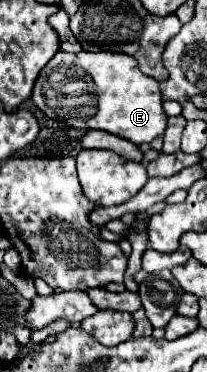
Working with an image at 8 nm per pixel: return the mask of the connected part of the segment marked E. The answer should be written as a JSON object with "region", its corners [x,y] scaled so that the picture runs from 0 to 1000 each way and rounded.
{"region":[[[411,134],[372,145],[275,140],[198,188],[150,269],[227,317],[314,328],[372,349],[498,349],[585,366],[652,392],[720,387],[758,366],[787,366],[807,344],[768,220],[691,204],[652,156],[623,145]]]}

